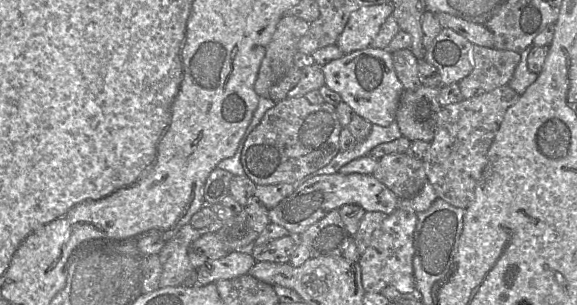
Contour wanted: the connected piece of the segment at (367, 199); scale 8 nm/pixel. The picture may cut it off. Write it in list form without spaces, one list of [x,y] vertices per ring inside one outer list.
[[[337,172],[334,174],[316,176],[302,185],[296,186],[291,195],[269,210],[268,215],[272,223],[286,228],[290,233],[289,235],[299,236],[311,225],[326,216],[330,211],[339,209],[343,205],[356,204],[361,206],[366,212],[379,211],[386,215],[391,215],[397,209],[398,200],[397,196],[372,174],[351,173],[345,175]]]

